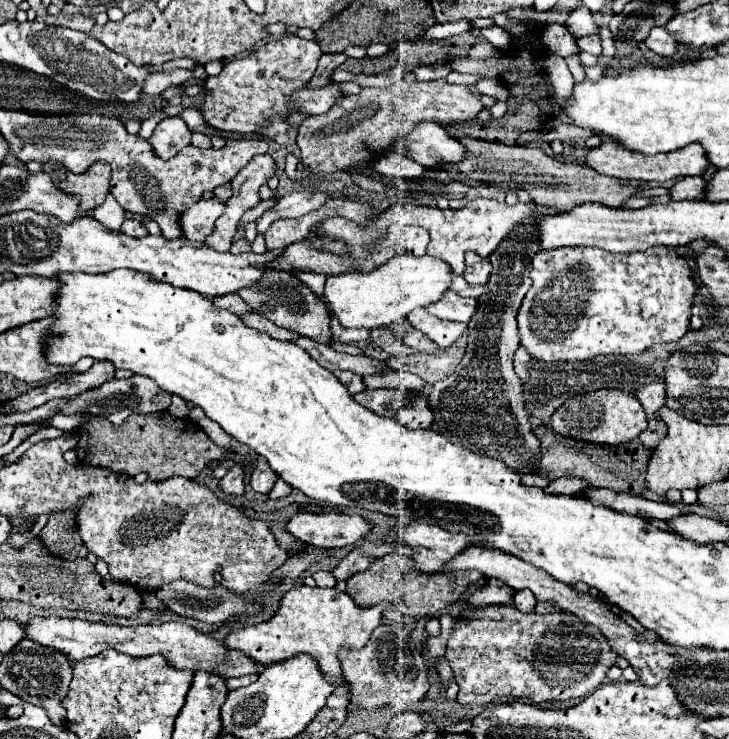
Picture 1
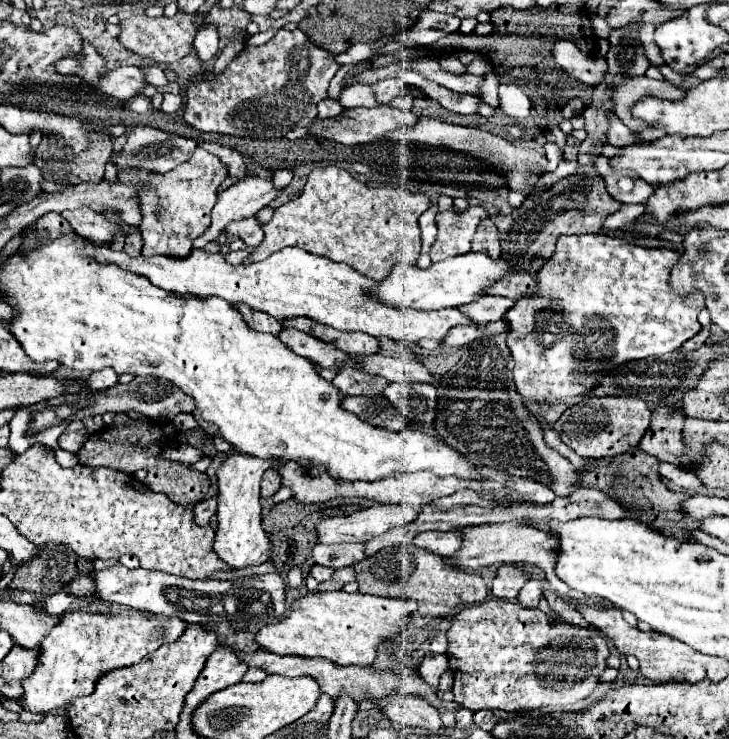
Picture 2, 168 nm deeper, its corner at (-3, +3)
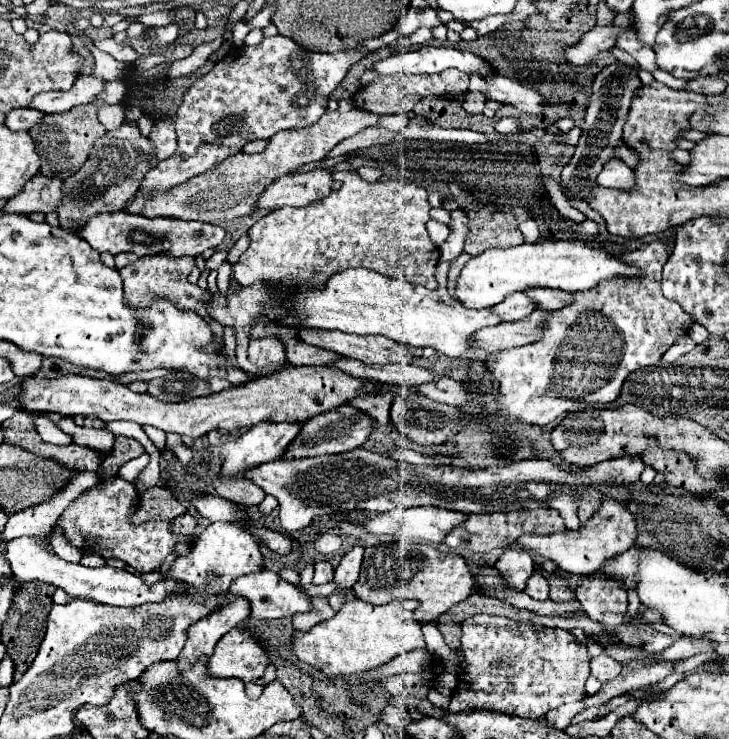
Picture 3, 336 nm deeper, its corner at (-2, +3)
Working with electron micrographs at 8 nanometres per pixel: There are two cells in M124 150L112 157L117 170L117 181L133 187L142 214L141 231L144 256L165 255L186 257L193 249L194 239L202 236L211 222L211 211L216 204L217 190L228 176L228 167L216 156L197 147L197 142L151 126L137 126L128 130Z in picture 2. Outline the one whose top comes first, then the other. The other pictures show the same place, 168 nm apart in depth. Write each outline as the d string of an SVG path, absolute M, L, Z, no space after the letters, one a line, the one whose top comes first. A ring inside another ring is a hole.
M137 126L128 130L124 150L118 156L112 157L115 166L119 168L137 167L150 172L167 173L180 163L185 163L197 149L197 142L180 135L175 135L151 126Z
M197 147L191 159L167 173L150 172L137 167L117 170L117 181L133 187L142 214L141 231L144 256L165 255L186 257L193 249L194 239L202 236L211 222L217 190L228 176L228 167L216 156Z

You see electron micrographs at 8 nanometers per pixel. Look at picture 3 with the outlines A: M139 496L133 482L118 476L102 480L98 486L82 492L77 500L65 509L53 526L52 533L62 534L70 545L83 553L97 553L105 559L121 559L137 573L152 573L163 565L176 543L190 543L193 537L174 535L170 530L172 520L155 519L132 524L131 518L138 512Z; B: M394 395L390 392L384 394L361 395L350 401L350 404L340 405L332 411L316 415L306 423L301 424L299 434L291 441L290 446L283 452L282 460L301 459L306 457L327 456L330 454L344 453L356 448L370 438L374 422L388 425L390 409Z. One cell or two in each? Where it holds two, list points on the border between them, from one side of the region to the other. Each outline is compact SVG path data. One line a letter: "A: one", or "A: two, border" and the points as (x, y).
A: one
B: two, border (350, 405), (365, 412), (374, 421)

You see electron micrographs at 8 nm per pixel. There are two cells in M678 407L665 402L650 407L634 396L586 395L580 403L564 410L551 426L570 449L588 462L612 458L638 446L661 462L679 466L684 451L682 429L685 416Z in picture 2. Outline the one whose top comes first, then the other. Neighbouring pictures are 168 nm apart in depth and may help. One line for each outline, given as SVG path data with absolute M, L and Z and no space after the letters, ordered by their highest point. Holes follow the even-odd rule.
M591 396L564 410L551 424L562 441L588 462L612 458L639 445L651 421L652 407L634 396Z
M660 402L652 407L648 430L640 440L640 450L661 462L679 466L684 451L682 429L685 416L677 404Z

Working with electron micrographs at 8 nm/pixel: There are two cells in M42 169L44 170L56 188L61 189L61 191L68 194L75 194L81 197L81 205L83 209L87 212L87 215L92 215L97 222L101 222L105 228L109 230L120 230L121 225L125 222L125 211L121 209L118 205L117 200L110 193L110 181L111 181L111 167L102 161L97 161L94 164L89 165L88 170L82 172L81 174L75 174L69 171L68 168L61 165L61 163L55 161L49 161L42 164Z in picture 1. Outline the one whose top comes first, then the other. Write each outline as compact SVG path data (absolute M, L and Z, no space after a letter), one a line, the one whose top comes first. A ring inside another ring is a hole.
M55 161L45 162L42 165L42 169L51 177L56 188L81 197L80 206L85 209L87 215L103 204L107 194L110 194L112 174L110 164L97 161L89 165L88 170L78 175Z
M111 193L107 194L103 204L97 206L95 210L92 210L91 215L97 222L101 222L109 230L120 230L121 225L125 222L125 211L121 209Z

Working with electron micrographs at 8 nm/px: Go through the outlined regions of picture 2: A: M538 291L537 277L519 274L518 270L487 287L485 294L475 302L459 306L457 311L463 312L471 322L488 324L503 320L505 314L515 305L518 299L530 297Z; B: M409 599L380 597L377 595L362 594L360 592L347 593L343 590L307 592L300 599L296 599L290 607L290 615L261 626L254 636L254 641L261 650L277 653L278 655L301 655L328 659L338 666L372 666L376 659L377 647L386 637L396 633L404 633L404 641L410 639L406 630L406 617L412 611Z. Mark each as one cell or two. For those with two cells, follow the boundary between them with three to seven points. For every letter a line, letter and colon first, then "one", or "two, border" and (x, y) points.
A: two, border (485, 294), (508, 296), (515, 301)
B: one

